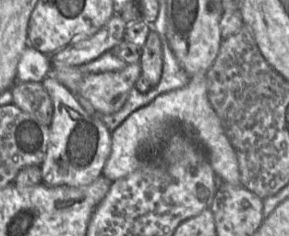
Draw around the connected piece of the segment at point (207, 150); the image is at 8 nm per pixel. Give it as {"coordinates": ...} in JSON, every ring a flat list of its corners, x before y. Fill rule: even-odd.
{"coordinates":[[206,72,191,76,186,86,160,94,148,105,130,114,112,132,111,153,102,174,112,182,126,177,141,164,151,162,152,144,173,132,183,133,201,148,217,178,233,186,241,185,236,151,208,99]]}

